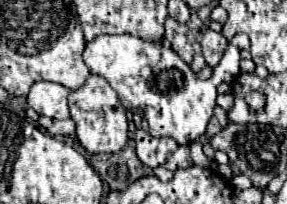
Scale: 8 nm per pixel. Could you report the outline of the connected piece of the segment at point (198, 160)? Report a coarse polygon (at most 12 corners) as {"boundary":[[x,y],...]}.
{"boundary":[[193,141],[193,165],[207,169],[211,161],[203,155],[201,143]]}

